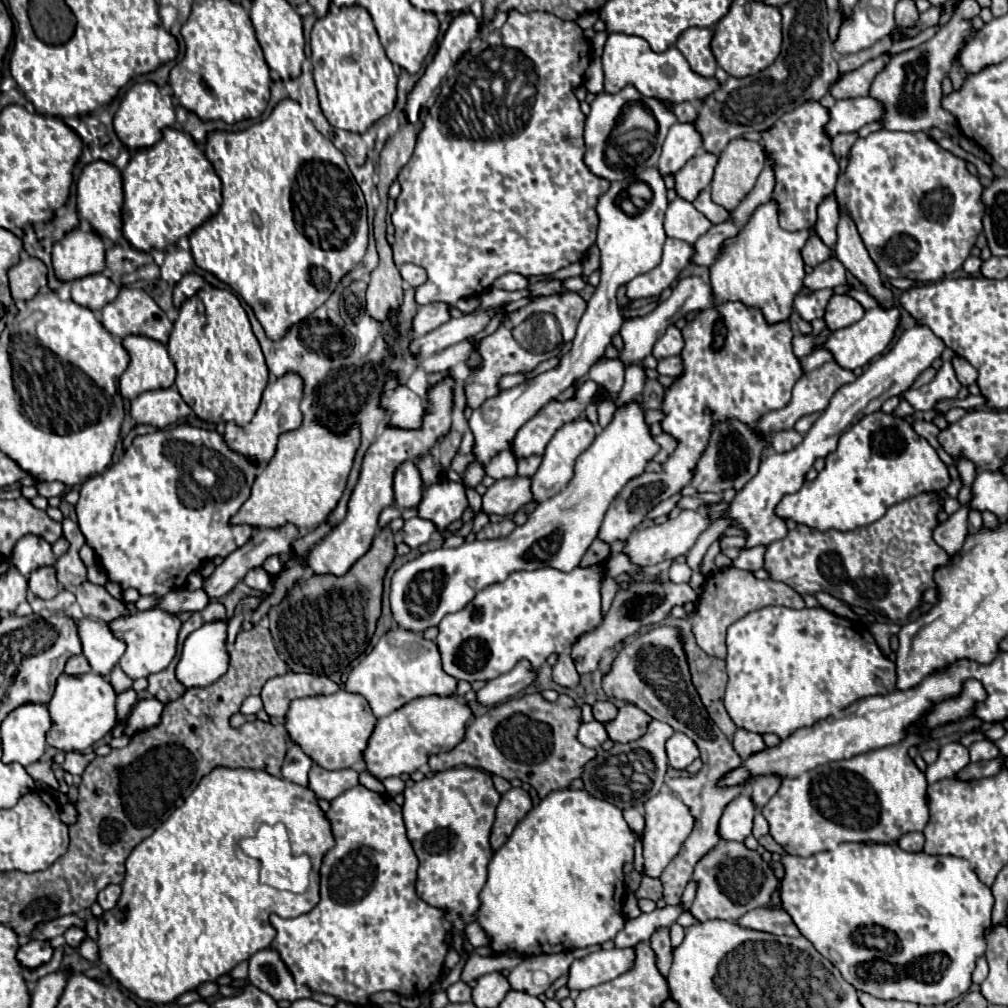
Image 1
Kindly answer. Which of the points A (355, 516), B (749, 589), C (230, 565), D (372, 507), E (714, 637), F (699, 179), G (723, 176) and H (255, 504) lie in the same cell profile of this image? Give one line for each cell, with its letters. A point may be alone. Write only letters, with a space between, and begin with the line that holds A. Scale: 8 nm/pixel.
A D
B E
C
F
G
H

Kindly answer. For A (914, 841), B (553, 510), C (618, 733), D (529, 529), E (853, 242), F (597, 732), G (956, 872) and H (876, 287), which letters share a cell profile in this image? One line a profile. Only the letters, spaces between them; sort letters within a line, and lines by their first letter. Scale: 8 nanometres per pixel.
A
B D
C
E H
F
G

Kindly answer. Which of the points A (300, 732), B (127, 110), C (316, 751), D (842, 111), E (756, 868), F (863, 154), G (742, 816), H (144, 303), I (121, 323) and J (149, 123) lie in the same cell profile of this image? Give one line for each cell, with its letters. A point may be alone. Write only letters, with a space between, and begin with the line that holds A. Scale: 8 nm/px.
A C
B J
D
E
F
G
H I

